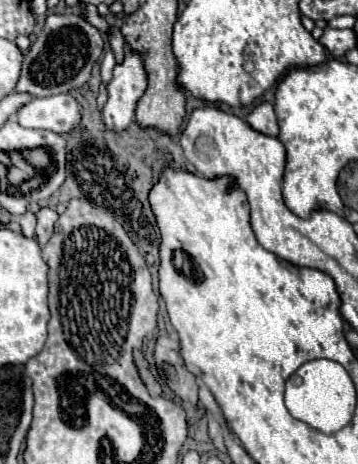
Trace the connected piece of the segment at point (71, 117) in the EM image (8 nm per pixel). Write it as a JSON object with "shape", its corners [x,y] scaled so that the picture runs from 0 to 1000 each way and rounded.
{"shape":[[[198,203],[98,211],[47,241],[47,263],[75,276],[187,289],[193,280],[209,280],[221,272],[226,237]]]}

